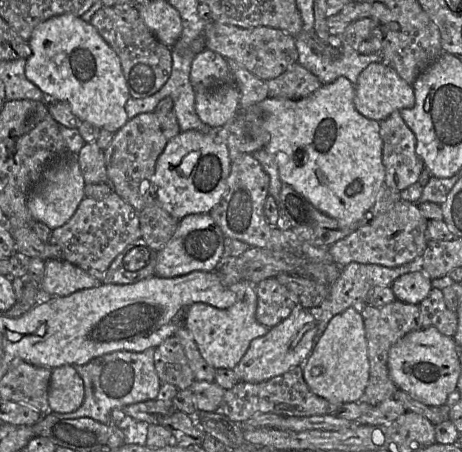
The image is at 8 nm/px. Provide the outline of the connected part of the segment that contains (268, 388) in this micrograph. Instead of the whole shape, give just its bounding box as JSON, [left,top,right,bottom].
[219,365,341,423]

